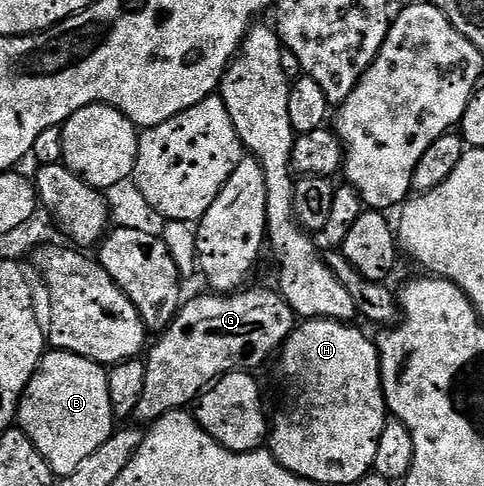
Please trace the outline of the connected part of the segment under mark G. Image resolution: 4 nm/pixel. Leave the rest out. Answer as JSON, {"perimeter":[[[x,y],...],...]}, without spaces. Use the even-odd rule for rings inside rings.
{"perimeter":[[[250,288],[242,289],[240,292],[204,292],[198,298],[193,298],[184,303],[181,309],[173,318],[172,324],[160,333],[157,343],[150,345],[147,350],[147,355],[144,359],[145,371],[147,372],[147,380],[143,384],[143,396],[139,400],[137,405],[137,412],[135,415],[136,421],[145,422],[144,424],[152,424],[161,418],[165,414],[169,414],[172,410],[181,410],[188,404],[196,403],[197,399],[217,381],[218,378],[222,378],[225,374],[229,374],[233,370],[247,370],[250,372],[256,371],[256,366],[261,366],[269,357],[274,357],[275,351],[285,345],[285,341],[288,340],[289,335],[293,333],[295,329],[295,313],[292,307],[289,306],[289,301],[285,299],[276,289],[273,290],[249,290]]]}

